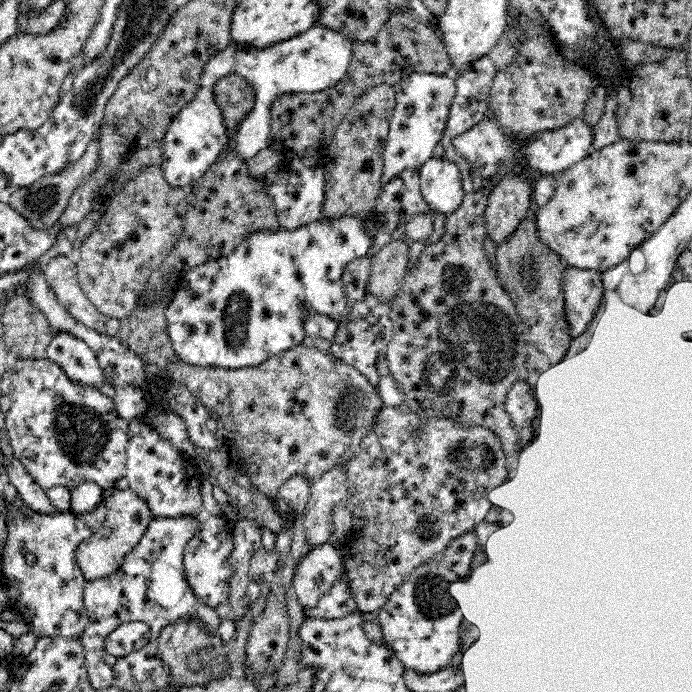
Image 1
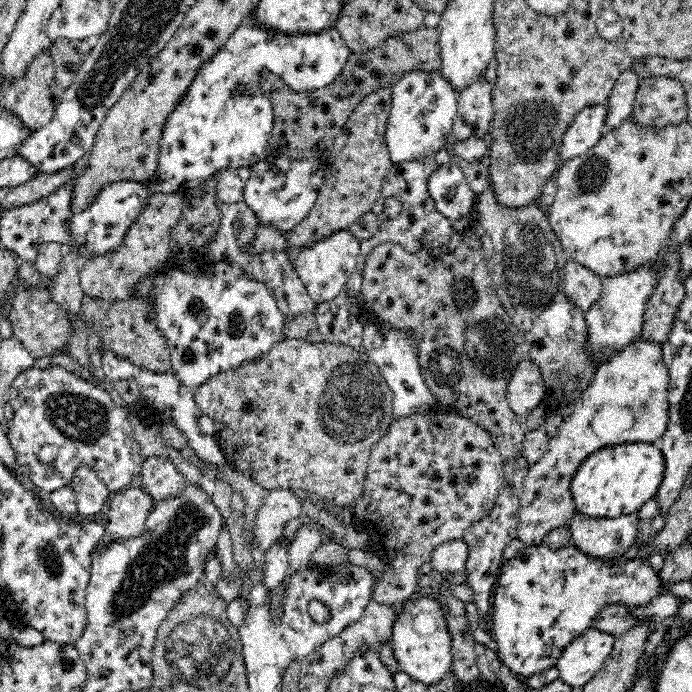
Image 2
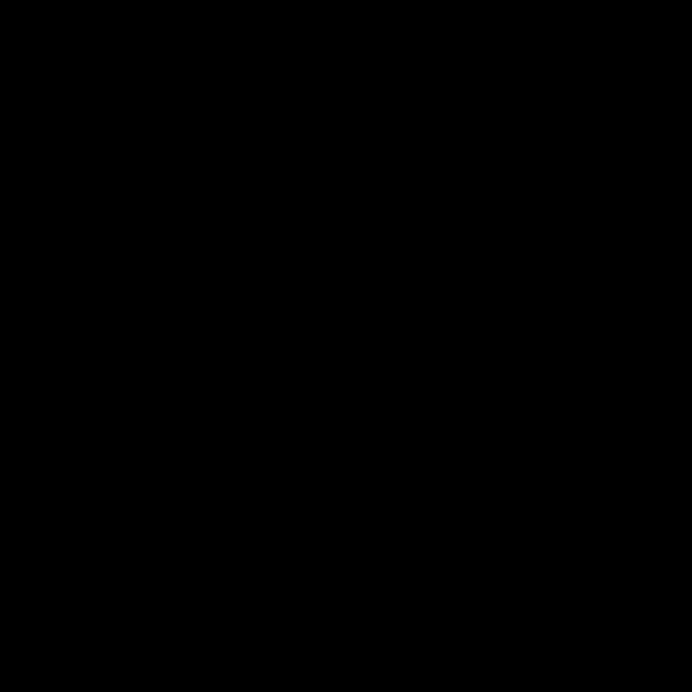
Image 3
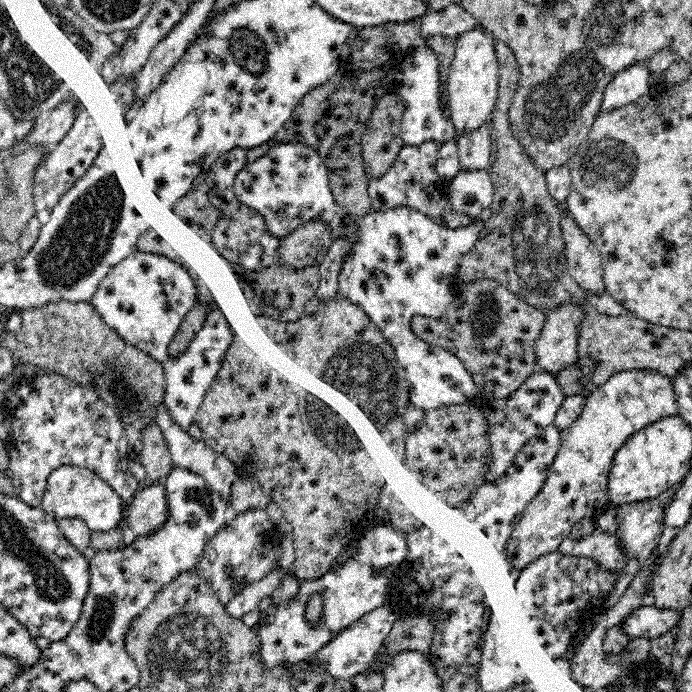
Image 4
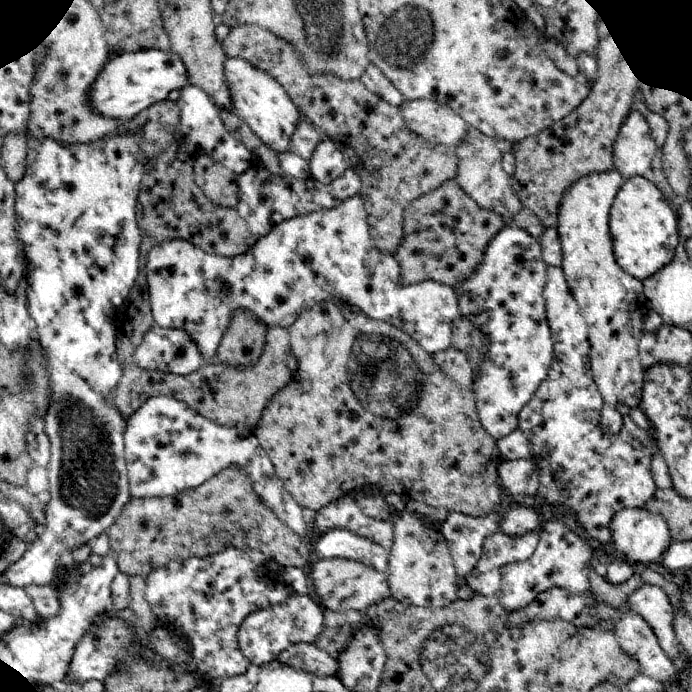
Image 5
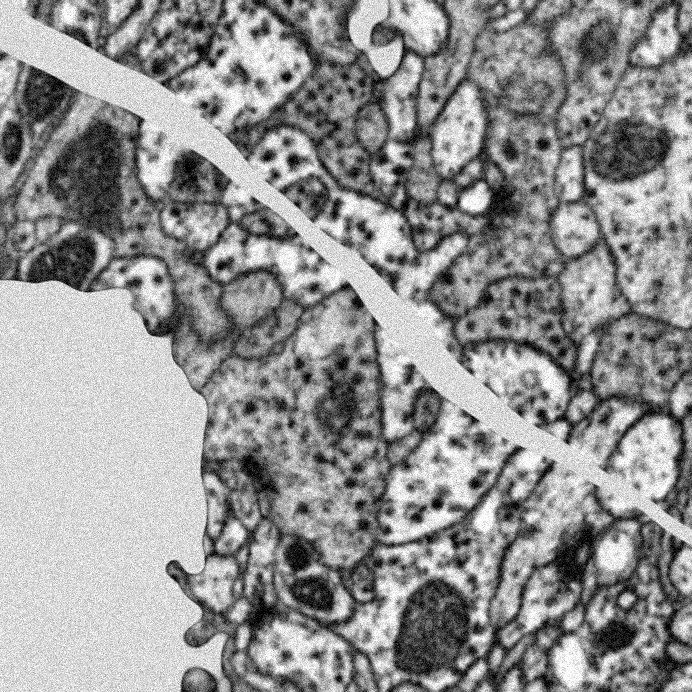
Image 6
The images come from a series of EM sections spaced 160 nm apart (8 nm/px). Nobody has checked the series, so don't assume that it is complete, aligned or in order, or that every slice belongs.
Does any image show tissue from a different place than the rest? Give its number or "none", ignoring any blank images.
none

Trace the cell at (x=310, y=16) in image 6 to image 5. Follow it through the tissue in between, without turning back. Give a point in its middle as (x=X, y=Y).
(x=68, y=23)

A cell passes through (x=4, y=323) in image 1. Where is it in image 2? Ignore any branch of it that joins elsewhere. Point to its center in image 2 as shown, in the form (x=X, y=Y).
(x=44, y=328)

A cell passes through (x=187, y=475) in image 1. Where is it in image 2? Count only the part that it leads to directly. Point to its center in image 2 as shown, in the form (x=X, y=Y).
(x=162, y=479)

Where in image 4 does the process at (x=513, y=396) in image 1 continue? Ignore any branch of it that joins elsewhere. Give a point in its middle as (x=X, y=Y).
(x=556, y=351)

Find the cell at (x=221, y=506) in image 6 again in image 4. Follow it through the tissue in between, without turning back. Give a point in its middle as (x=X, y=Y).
(x=122, y=583)

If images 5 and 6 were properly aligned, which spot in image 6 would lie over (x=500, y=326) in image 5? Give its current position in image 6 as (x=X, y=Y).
(x=460, y=453)

